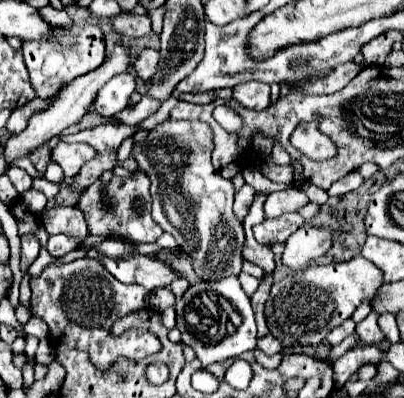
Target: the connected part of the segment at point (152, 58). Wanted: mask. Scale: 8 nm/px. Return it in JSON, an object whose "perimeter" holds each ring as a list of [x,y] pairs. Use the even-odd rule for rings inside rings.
{"perimeter":[[[143,49],[141,53],[135,55],[135,59],[131,63],[135,77],[139,77],[143,81],[149,81],[155,75],[157,65],[159,65],[159,53],[153,49]]]}

